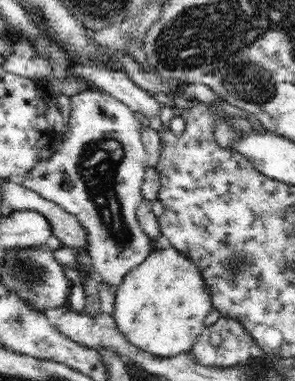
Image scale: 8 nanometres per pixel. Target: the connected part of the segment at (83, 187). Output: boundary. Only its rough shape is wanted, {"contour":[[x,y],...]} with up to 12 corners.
{"contour":[[70,97],[60,150],[22,179],[87,230],[120,286],[151,253],[136,218],[148,156],[136,113]]}

